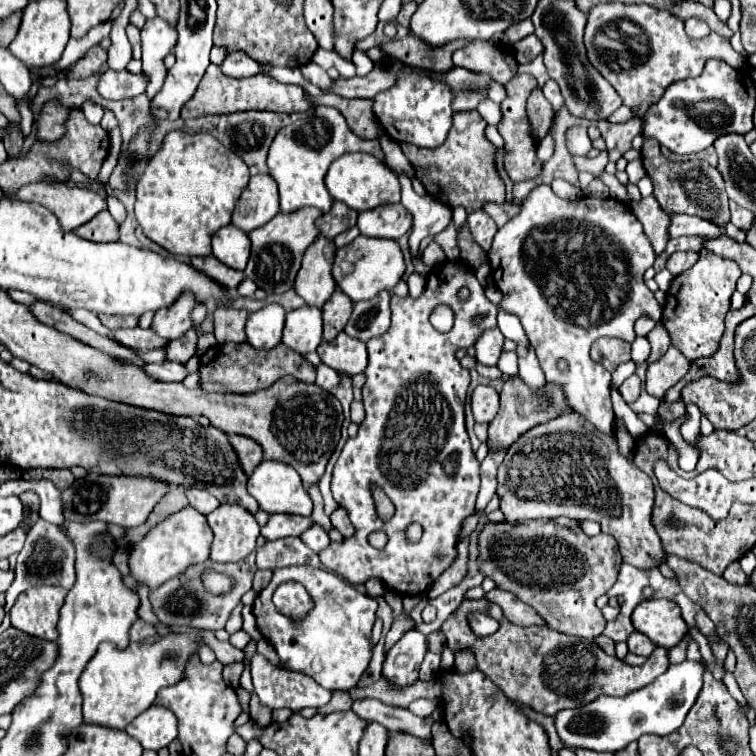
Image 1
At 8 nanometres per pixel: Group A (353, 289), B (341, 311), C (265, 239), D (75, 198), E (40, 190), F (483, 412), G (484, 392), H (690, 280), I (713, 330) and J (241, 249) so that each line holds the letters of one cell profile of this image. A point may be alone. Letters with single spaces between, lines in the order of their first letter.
A
B
C
D E
F G
H I
J

